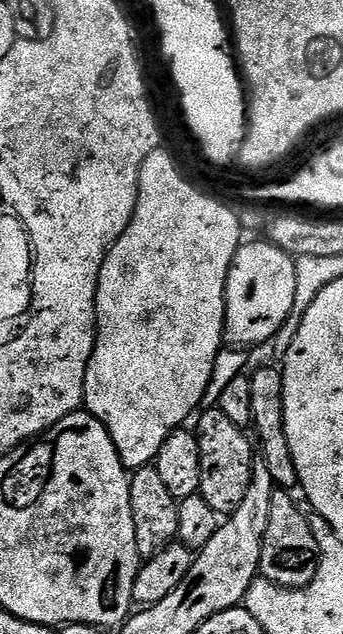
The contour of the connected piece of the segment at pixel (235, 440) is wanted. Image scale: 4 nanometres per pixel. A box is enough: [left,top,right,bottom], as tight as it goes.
[197,407,257,518]

